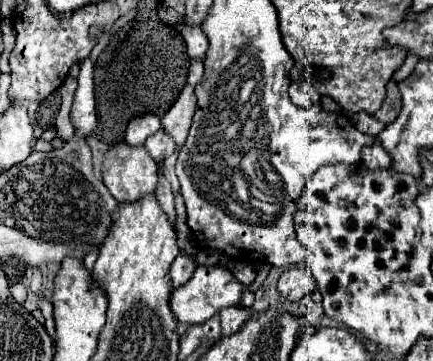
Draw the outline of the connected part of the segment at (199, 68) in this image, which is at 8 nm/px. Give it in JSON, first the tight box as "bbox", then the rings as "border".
{"bbox":[187,62,203,86],"border":[[[193,62],[191,68],[189,68],[189,80],[187,80],[187,84],[189,86],[197,86],[201,82],[201,78],[203,78],[203,62]]]}

